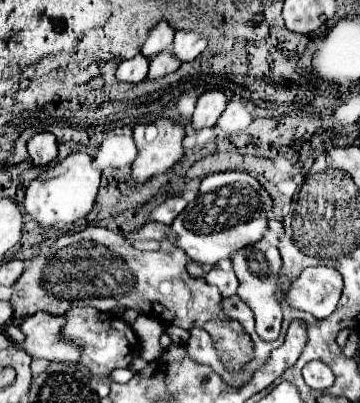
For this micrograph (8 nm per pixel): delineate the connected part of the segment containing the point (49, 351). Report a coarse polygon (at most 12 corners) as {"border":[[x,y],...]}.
{"border":[[42,311],[20,325],[18,349],[32,359],[76,363],[78,349],[58,339],[62,315]]}

